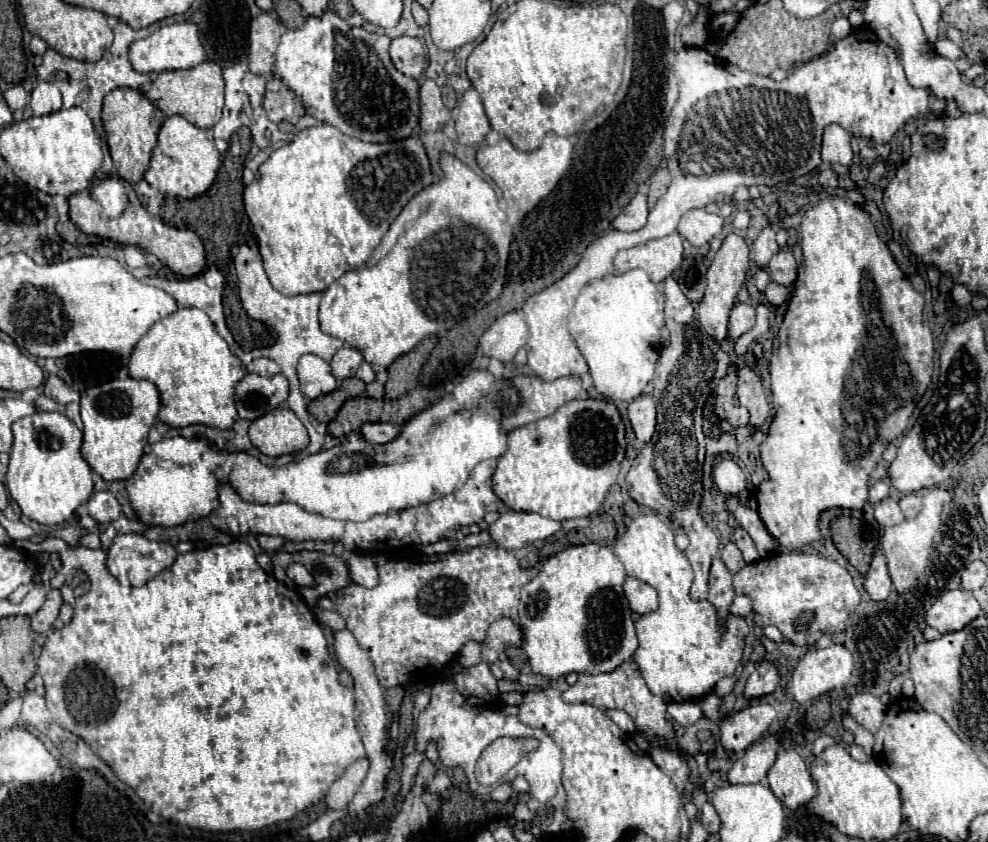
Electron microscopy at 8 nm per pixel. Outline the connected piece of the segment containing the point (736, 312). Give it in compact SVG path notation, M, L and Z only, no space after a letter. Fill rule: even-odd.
M737 301L729 315L729 339L735 341L755 325L755 307Z

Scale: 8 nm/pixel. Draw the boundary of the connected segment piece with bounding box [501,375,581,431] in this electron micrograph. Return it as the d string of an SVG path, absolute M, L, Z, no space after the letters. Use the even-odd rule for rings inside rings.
M521 375L521 377L513 377L513 383L521 393L523 403L513 415L503 417L501 425L505 431L553 415L561 405L575 399L575 395L581 391L579 377L561 377L551 383L545 383L539 377Z

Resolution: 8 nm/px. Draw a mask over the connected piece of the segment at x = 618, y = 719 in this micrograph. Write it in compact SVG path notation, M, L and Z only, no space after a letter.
M611 709L611 711L605 711L605 715L609 715L609 719L613 719L623 731L627 731L627 733L633 733L633 731L635 731L635 725L633 725L631 717L629 717L625 711Z

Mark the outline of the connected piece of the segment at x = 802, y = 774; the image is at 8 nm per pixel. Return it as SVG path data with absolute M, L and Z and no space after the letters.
M781 749L777 753L777 761L769 769L767 779L775 797L789 809L797 809L817 795L817 787L807 765L795 749Z

